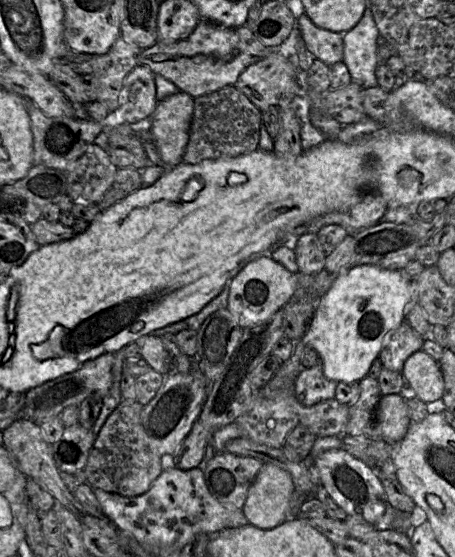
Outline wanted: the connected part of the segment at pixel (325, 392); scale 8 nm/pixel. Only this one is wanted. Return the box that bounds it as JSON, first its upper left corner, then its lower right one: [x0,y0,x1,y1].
[294,357,337,406]

